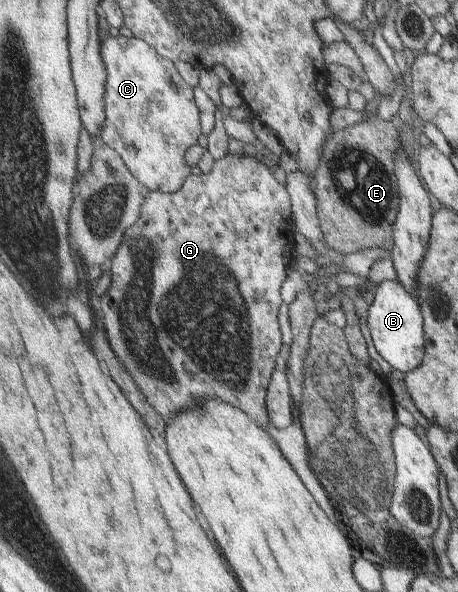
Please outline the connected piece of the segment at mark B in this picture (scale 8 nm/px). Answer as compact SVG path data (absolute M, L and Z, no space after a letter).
M383 281L375 287L367 310L367 326L373 348L392 369L409 373L423 364L426 340L421 309L398 282Z

